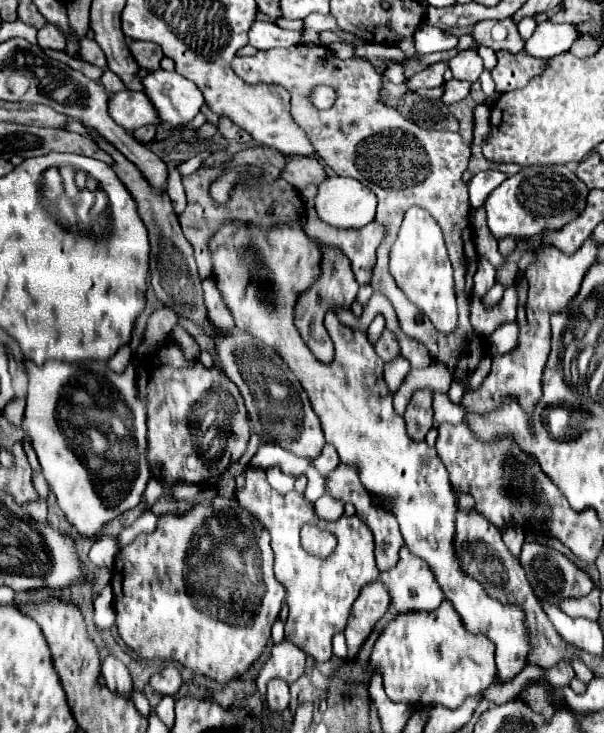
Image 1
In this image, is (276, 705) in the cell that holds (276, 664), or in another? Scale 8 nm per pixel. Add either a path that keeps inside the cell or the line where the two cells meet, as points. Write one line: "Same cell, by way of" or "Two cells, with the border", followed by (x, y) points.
Two cells, with the border (265, 691), (267, 690), (268, 682), (270, 680), (273, 680), (274, 678), (281, 678), (282, 680), (285, 680), (291, 687)

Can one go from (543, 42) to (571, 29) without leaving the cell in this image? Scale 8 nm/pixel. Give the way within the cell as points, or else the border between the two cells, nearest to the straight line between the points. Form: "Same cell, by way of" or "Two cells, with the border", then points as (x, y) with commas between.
Same cell, by way of (557, 38)

